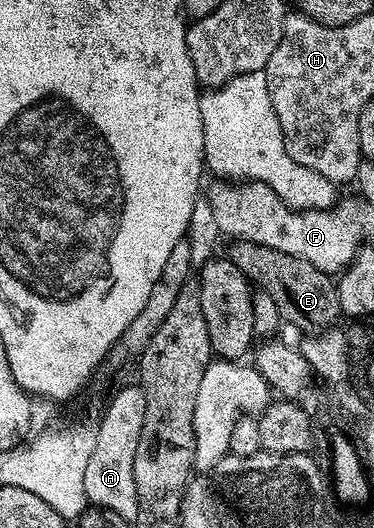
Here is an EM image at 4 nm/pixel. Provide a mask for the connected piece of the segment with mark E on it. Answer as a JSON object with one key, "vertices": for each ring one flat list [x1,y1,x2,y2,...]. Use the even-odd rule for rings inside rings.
{"vertices":[[247,239,232,242,230,246,231,263,241,269,248,283,273,297,284,324,292,323,297,330,307,331,303,333,323,333,338,324,335,323,341,319,338,289,336,280,328,272,317,270,309,265,309,261,301,261,301,257,269,249]]}

